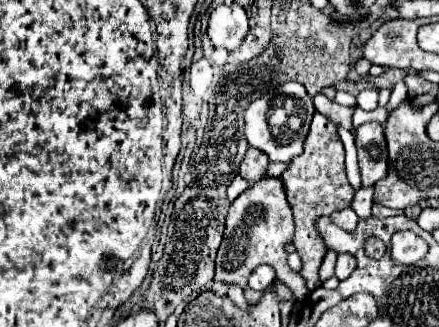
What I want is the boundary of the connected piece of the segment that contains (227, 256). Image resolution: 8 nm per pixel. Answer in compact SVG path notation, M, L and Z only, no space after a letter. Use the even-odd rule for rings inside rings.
M260 179L244 193L236 197L236 201L228 209L226 217L226 231L222 245L216 257L216 281L224 283L238 283L242 289L248 283L248 275L262 263L272 265L278 275L284 277L284 283L290 283L294 297L304 301L308 297L308 287L304 279L288 267L288 253L284 245L290 243L294 237L294 219L292 211L286 201L286 193L280 179Z

